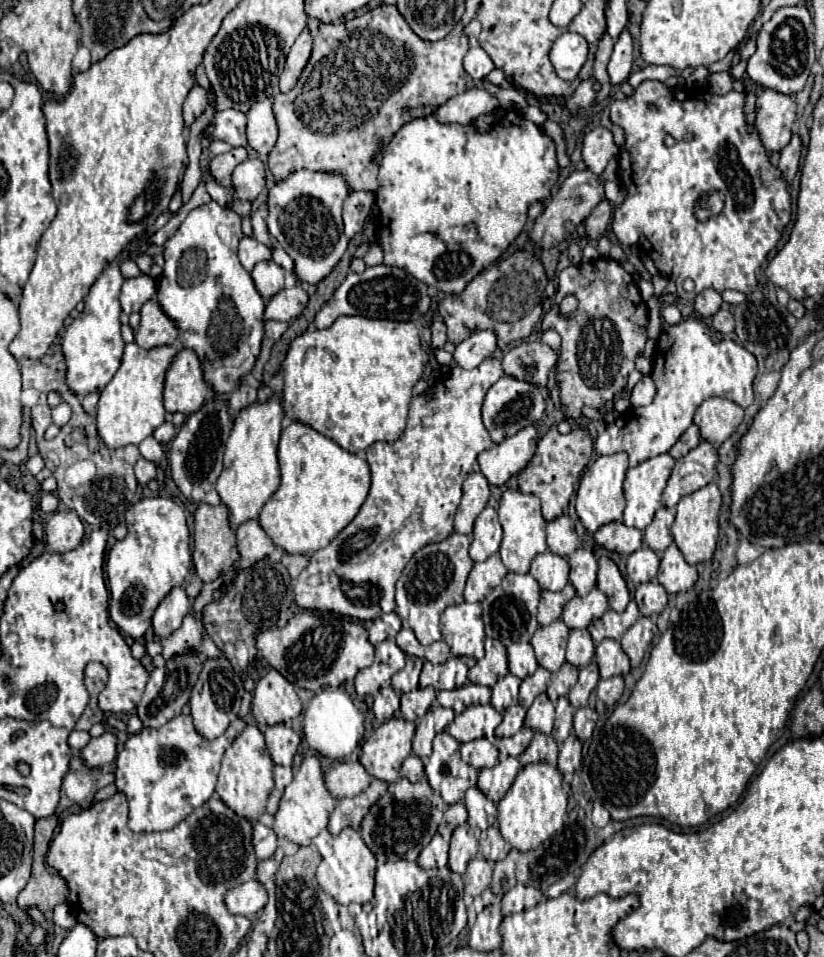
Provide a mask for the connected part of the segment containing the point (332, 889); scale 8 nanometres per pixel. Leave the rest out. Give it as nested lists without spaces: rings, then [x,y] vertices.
[[[347,827],[337,837],[333,837],[333,855],[323,859],[317,869],[317,881],[323,891],[327,891],[337,903],[367,903],[373,899],[373,877],[375,877],[375,855],[365,847],[361,835]]]

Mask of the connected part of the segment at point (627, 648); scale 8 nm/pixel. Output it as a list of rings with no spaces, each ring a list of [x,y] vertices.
[[[639,617],[637,623],[623,635],[621,647],[627,653],[631,667],[639,667],[647,649],[651,647],[651,641],[655,637],[655,623],[649,617]]]

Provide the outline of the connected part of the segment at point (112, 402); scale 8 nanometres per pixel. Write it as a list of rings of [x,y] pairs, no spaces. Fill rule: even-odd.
[[[137,343],[125,345],[125,355],[119,371],[113,379],[101,389],[97,403],[97,435],[103,439],[105,447],[119,449],[127,445],[139,445],[145,437],[165,421],[163,407],[163,379],[171,365],[171,359],[177,355],[175,347],[153,347],[139,349]]]

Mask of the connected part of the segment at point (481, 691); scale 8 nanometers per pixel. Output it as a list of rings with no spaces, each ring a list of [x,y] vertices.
[[[471,682],[453,691],[439,691],[437,701],[443,707],[453,709],[457,715],[465,711],[472,704],[489,704],[491,699],[491,688],[473,684]]]

